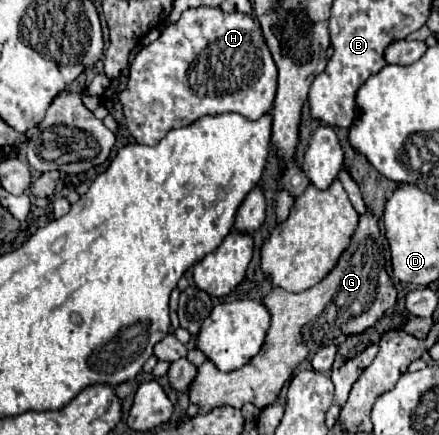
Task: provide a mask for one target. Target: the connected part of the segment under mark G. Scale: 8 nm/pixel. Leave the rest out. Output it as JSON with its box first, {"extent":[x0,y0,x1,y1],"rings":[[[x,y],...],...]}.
{"extent":[189,212,395,414],"rings":[[[371,212],[359,216],[359,226],[351,240],[351,252],[347,250],[339,264],[319,284],[299,294],[273,288],[263,298],[263,304],[271,316],[271,324],[255,358],[251,358],[243,368],[227,374],[219,372],[209,360],[197,368],[197,376],[189,386],[189,400],[199,406],[199,414],[207,414],[219,406],[241,408],[247,402],[257,408],[271,406],[283,384],[291,378],[291,372],[309,354],[309,346],[303,340],[323,340],[329,344],[339,334],[361,334],[371,328],[387,308],[395,306],[395,286],[385,270],[383,236],[375,216]]]}

